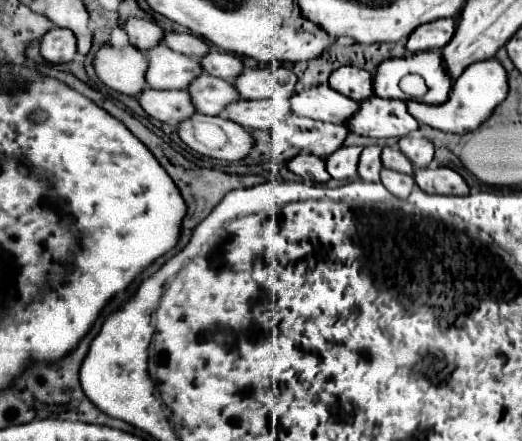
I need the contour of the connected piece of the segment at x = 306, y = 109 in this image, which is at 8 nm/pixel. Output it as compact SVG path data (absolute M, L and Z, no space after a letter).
M315 85L299 91L289 99L289 105L291 111L301 117L337 125L345 125L345 121L351 119L359 107L357 101L351 101L349 97L337 93L329 85Z

